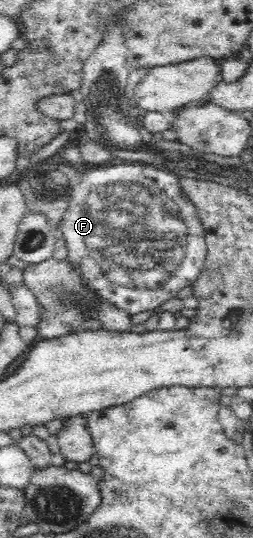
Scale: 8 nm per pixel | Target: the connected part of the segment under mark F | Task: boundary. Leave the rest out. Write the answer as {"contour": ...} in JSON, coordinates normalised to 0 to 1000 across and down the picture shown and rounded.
{"contour":[[[466,305],[431,310],[356,312],[348,320],[332,320],[328,310],[312,310],[316,335],[308,342],[281,351],[281,364],[269,387],[237,411],[225,431],[241,433],[257,444],[265,461],[265,485],[304,498],[308,509],[320,513],[328,528],[356,539],[383,543],[395,554],[419,563],[447,565],[466,576],[482,576],[514,589],[557,580],[601,580],[605,574],[632,571],[672,554],[696,554],[704,541],[727,532],[743,532],[783,517],[791,502],[814,483],[814,444],[806,444],[806,429],[791,418],[791,407],[775,400],[775,385],[751,375],[735,359],[711,349],[704,325],[656,314],[628,314],[601,305]]]}

